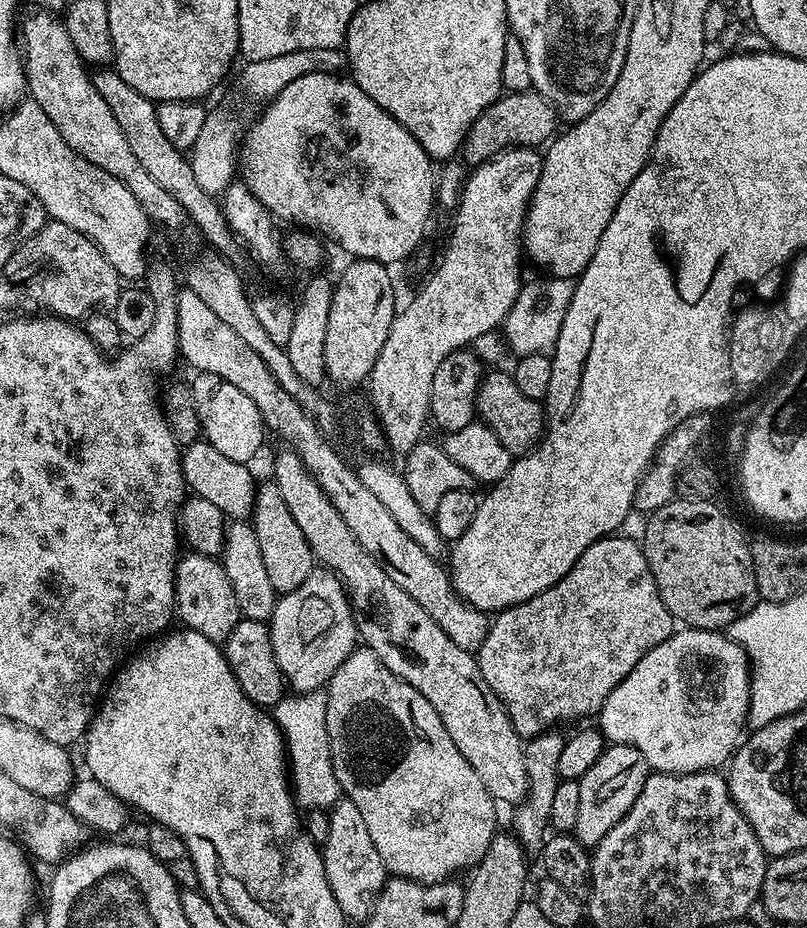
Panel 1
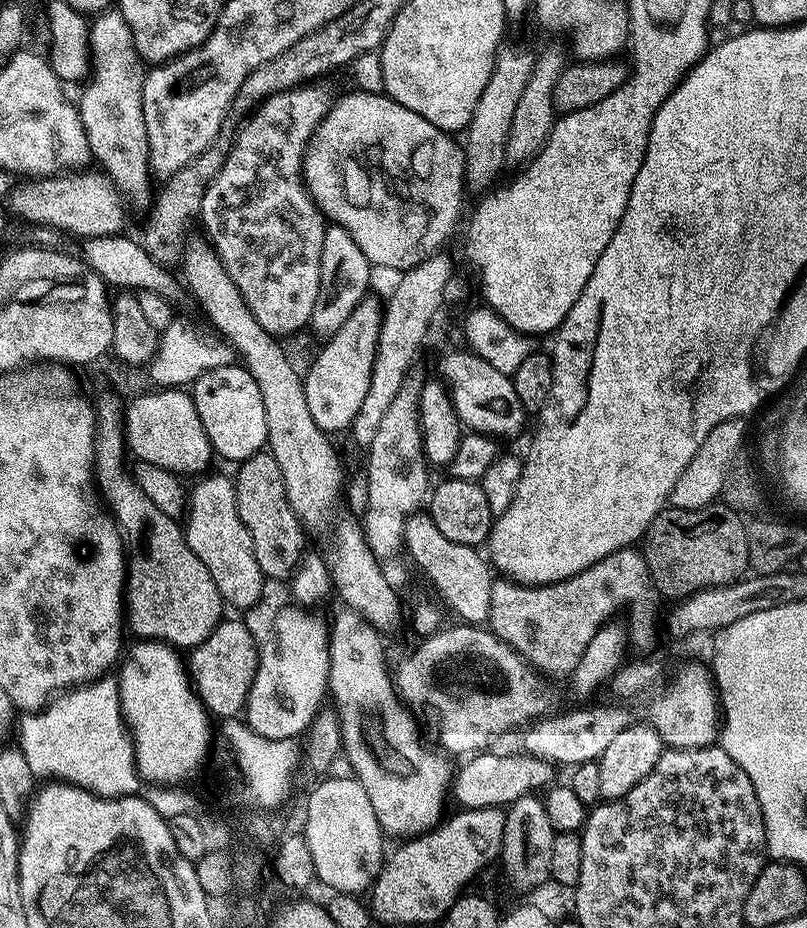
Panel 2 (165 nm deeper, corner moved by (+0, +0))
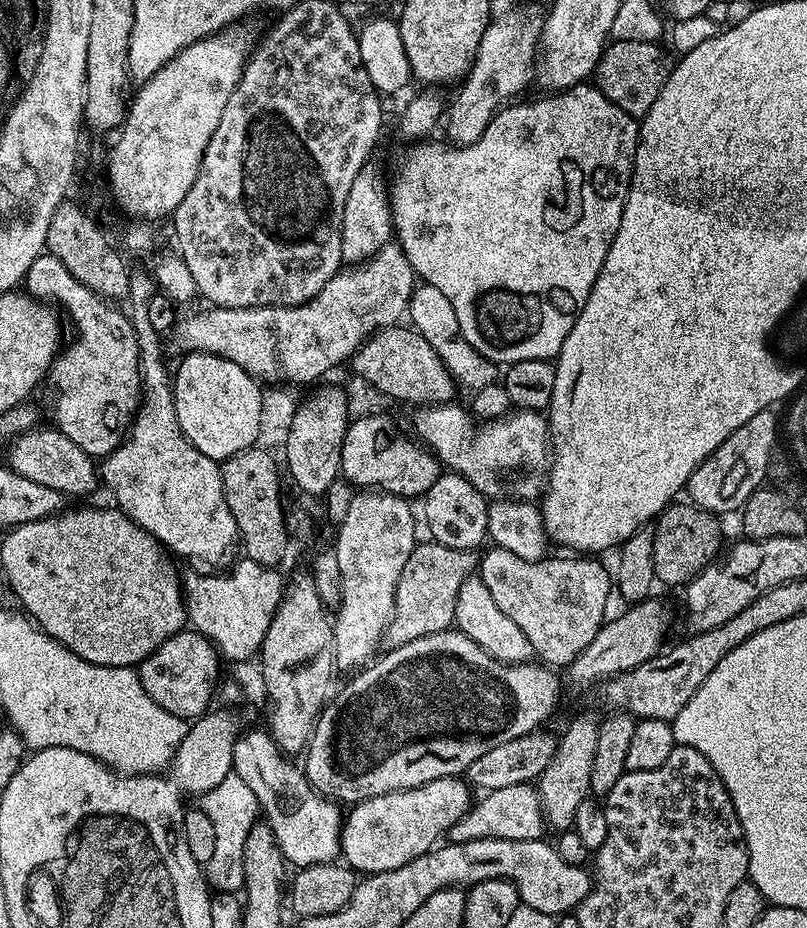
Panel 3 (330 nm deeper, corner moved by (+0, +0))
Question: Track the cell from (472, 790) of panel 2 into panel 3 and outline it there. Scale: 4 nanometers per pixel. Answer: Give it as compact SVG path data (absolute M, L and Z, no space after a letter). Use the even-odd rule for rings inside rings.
M447 776L417 788L387 792L351 805L349 812L352 813L343 817L340 830L343 863L360 874L398 870L398 866L406 866L406 862L437 847L438 841L449 832L454 822L467 814L474 803L471 794L467 779Z

